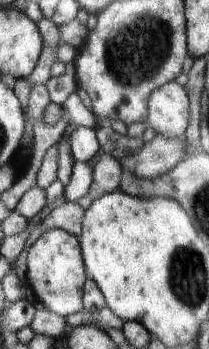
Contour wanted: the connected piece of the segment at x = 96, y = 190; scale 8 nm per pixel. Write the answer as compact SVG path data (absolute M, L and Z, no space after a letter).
M101 151L100 159L93 166L93 184L90 186L88 196L92 201L99 199L105 193L119 190L121 183L122 163L110 154Z

